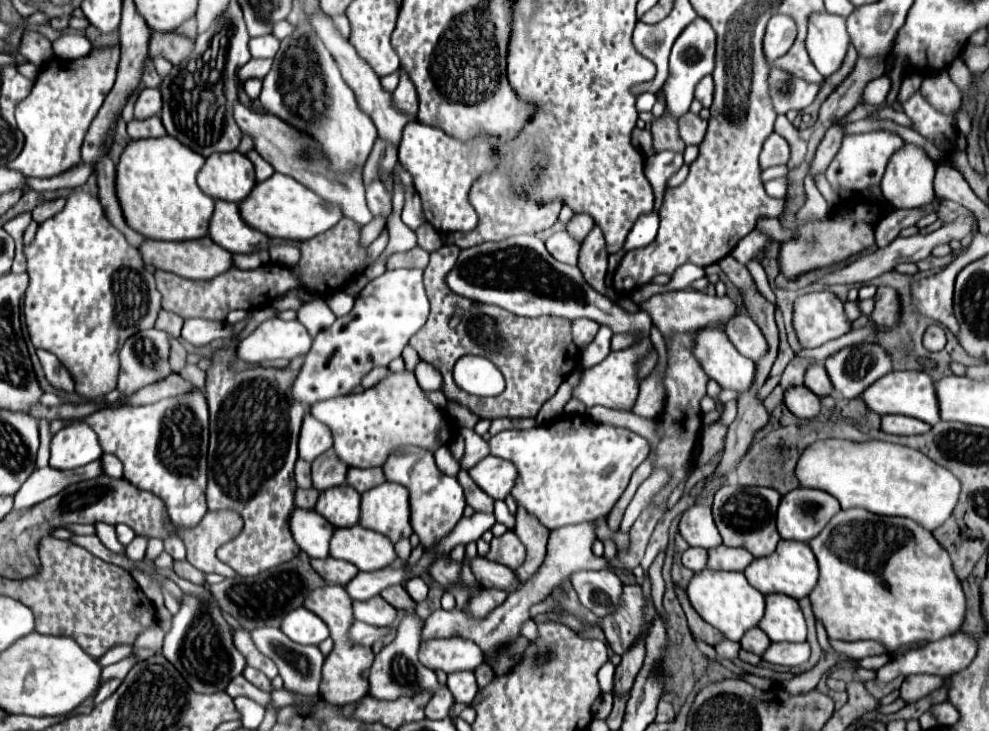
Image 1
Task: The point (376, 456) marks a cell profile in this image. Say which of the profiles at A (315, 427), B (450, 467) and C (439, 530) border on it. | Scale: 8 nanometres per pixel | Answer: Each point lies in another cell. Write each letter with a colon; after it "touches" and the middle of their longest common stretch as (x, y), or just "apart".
A: touches (323, 424)
B: touches (441, 445)
C: touches (408, 446)

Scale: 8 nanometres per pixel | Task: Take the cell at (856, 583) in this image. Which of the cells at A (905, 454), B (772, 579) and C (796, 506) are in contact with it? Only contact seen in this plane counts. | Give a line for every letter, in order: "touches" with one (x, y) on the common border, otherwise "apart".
A: touches (890, 515)
B: touches (817, 565)
C: touches (826, 525)

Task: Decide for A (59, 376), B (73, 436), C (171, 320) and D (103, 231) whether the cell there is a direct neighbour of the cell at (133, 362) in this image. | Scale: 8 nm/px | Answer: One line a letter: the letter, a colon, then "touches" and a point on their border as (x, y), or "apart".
A: apart
B: apart
C: touches (163, 331)
D: touches (121, 346)

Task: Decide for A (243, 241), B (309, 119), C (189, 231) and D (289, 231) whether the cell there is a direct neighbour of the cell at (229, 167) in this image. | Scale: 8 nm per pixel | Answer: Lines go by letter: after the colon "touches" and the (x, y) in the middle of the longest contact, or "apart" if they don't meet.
A: touches (228, 202)
B: apart
C: touches (199, 185)
D: touches (249, 194)

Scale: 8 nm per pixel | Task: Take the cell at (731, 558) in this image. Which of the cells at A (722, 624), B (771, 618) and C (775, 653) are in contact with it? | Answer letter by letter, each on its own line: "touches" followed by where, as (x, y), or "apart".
A: touches (723, 570)
B: apart
C: apart

